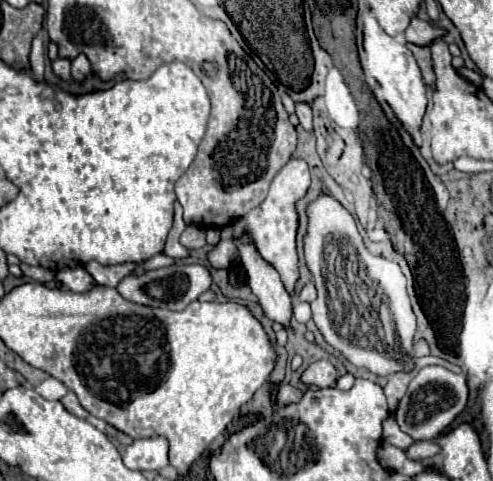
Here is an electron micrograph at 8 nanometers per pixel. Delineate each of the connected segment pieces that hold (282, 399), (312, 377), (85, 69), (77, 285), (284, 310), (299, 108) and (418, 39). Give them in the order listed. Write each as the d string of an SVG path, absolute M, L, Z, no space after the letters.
M282 383L280 389L278 389L278 395L276 395L276 403L278 405L288 405L288 403L296 403L300 397L302 397L300 389L296 389L288 383Z
M322 359L322 361L312 363L304 371L302 377L300 377L300 381L306 387L312 387L312 385L316 385L316 387L332 387L334 381L336 381L336 377L338 377L338 373L336 373L334 365L330 361L326 361L326 359Z
M80 53L80 55L72 61L72 77L74 77L76 81L82 81L88 73L90 73L90 61L88 61L88 57L86 57L84 53Z
M74 267L74 269L62 269L56 273L56 279L66 285L70 291L76 291L76 293L84 293L88 289L92 289L94 285L94 279L86 273L84 267Z
M244 231L240 237L234 237L234 245L238 247L240 261L246 269L248 285L264 307L268 319L288 325L292 317L292 299L284 289L278 271L266 259L260 257L248 231Z
M296 103L296 115L300 119L300 125L306 129L306 131L312 131L312 111L306 103Z
M412 17L404 35L406 35L406 41L410 41L410 43L430 45L430 41L436 37L442 37L444 31L432 23L428 23L428 21L420 21L418 17Z

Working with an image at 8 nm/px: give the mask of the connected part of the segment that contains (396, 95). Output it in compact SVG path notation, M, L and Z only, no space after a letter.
M370 9L360 13L360 17L364 23L364 51L366 51L366 59L368 59L368 71L380 83L384 99L392 105L396 117L404 123L406 131L414 133L420 129L420 121L422 121L422 115L426 111L426 85L422 81L418 63L416 63L412 51L404 43L390 37L378 25L378 21L370 13Z

